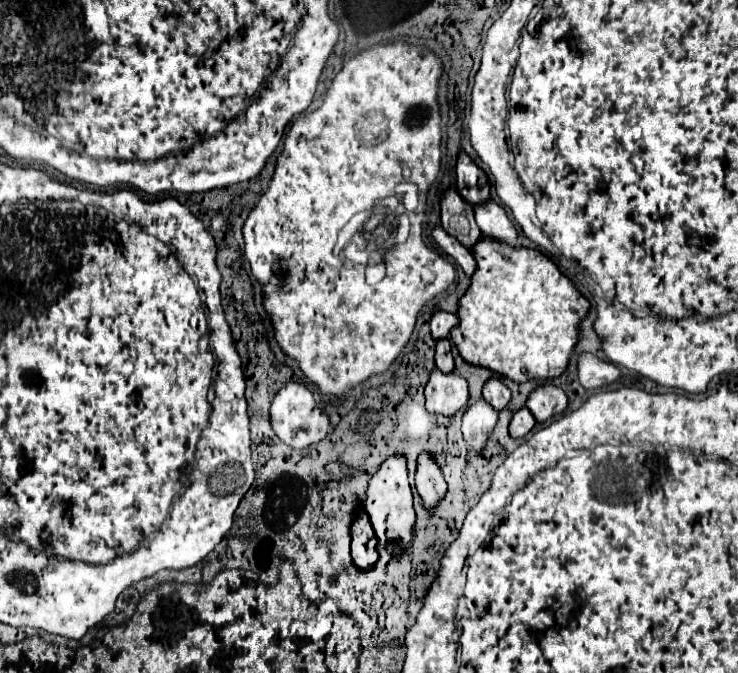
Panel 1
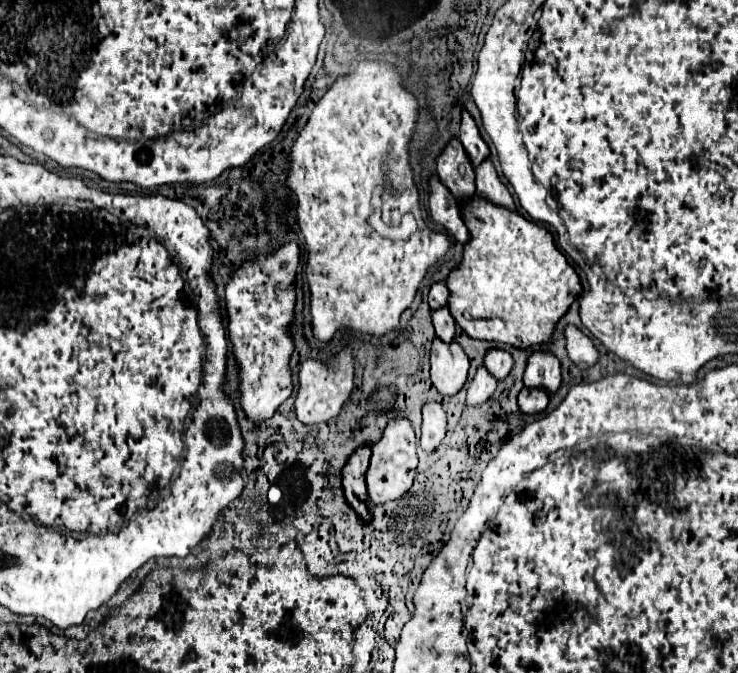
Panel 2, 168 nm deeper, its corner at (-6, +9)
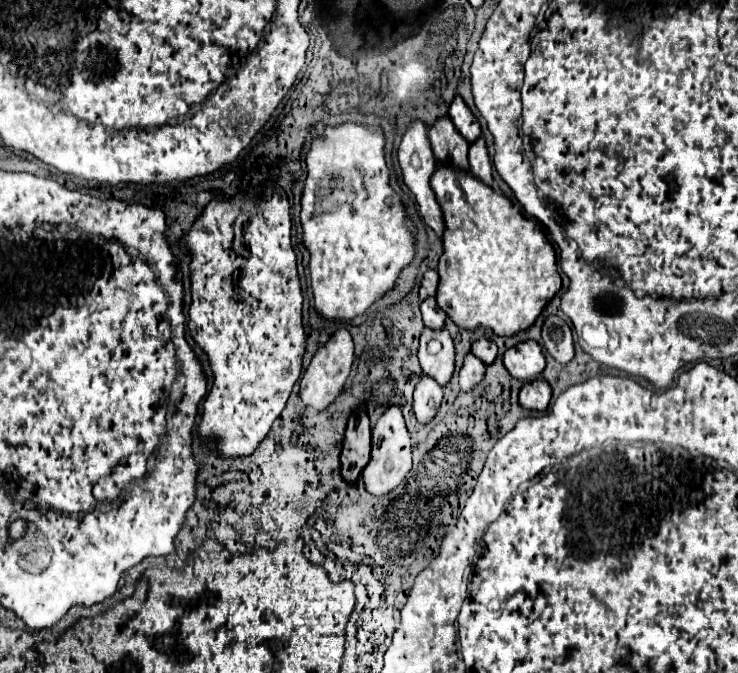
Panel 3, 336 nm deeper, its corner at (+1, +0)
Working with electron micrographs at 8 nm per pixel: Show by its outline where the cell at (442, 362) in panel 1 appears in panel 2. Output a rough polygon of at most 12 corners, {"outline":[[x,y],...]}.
{"outline":[[449,309],[433,311],[437,337],[451,343],[455,335],[455,319]]}

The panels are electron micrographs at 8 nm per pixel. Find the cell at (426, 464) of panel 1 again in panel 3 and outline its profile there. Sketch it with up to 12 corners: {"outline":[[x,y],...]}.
{"outline":[[422,376],[414,390],[414,414],[422,424],[436,418],[442,388]]}

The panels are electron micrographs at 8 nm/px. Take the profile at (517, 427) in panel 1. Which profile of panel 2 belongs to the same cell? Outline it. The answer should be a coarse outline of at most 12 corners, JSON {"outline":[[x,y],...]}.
{"outline":[[523,387],[519,393],[521,413],[537,415],[545,411],[549,393]]}

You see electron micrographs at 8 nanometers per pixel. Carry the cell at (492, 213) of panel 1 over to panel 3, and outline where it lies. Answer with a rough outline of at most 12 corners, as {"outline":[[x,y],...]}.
{"outline":[[484,138],[470,146],[470,174],[492,186],[492,164]]}

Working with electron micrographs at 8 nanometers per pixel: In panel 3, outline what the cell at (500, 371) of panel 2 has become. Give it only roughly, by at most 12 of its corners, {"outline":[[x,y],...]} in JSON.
{"outline":[[480,338],[472,354],[492,366],[498,348],[492,340]]}

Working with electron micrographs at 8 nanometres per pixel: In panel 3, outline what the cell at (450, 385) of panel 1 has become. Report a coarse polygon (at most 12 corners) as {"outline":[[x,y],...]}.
{"outline":[[446,328],[420,336],[418,360],[442,388],[456,360]]}

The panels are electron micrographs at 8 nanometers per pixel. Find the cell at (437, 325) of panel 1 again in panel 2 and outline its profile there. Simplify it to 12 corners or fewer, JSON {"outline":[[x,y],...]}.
{"outline":[[443,281],[433,283],[429,291],[431,309],[445,307],[449,297]]}

